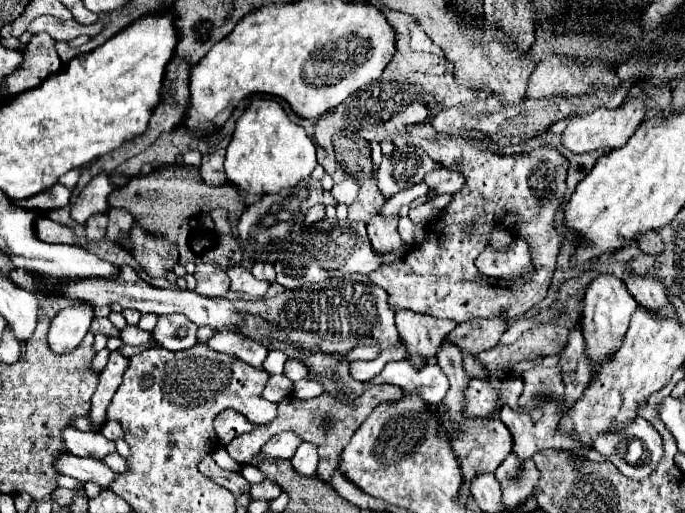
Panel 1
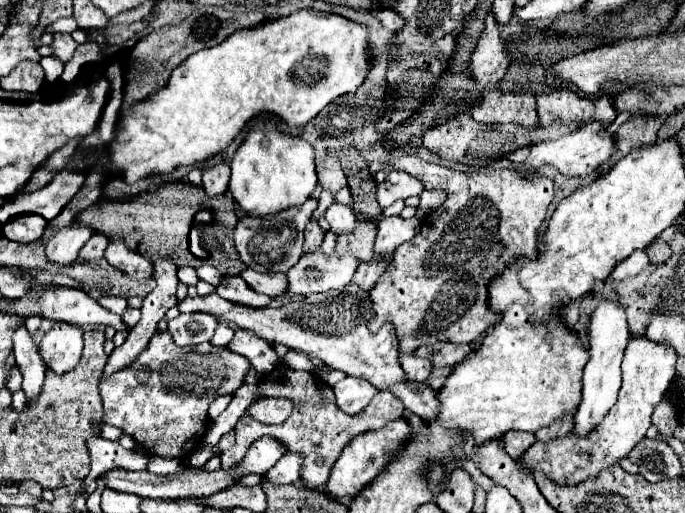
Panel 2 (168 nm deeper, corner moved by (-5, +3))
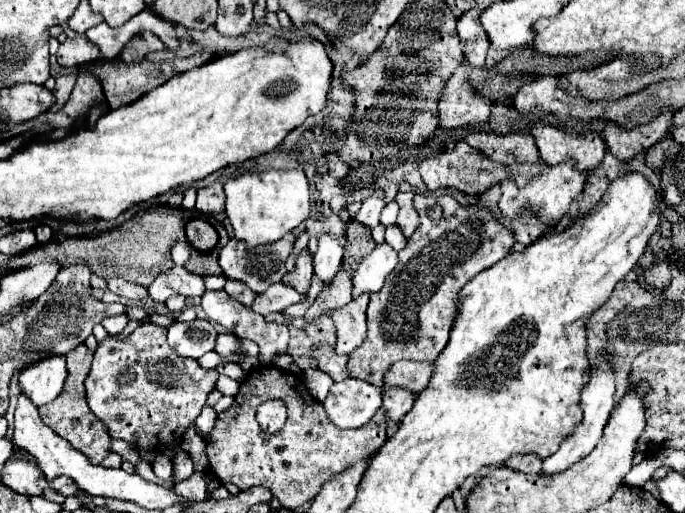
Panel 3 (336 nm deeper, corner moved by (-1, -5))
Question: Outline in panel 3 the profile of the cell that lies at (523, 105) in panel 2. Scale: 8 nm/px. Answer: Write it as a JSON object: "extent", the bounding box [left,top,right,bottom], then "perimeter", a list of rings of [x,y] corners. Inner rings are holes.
{"extent":[464,132,538,164],"perimeter":[[[468,132],[464,140],[476,148],[482,150],[486,156],[490,156],[496,162],[502,164],[514,164],[514,162],[536,162],[538,148],[534,142],[534,136],[528,132],[510,132],[510,134],[496,134],[496,132]]]}

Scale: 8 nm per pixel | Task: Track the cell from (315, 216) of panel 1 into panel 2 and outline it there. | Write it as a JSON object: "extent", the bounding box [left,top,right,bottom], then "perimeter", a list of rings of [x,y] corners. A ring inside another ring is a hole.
{"extent":[304,222,324,254],"perimeter":[[[308,222],[306,230],[304,230],[304,254],[310,254],[310,252],[316,252],[320,248],[324,240],[324,232],[320,230],[318,222]]]}

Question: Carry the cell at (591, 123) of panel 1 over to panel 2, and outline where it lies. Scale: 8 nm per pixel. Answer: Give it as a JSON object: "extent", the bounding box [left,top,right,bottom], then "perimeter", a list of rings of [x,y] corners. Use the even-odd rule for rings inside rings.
{"extent":[524,122,616,178],"perimeter":[[[592,122],[586,124],[554,142],[544,142],[544,144],[536,144],[530,148],[528,158],[524,160],[524,166],[528,170],[538,170],[544,164],[554,166],[562,176],[568,178],[576,178],[576,176],[588,176],[590,172],[594,172],[598,166],[602,166],[612,154],[616,152],[616,144],[612,140],[612,132],[608,132],[608,128]]]}

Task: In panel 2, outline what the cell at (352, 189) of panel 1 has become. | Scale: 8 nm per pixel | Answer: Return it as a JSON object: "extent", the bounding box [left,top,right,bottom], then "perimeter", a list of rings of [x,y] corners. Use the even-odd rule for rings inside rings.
{"extent":[324,202,356,236],"perimeter":[[[332,202],[332,206],[326,210],[324,218],[330,224],[330,230],[338,236],[350,234],[356,228],[356,216],[352,216],[352,206],[342,206],[338,202]]]}

